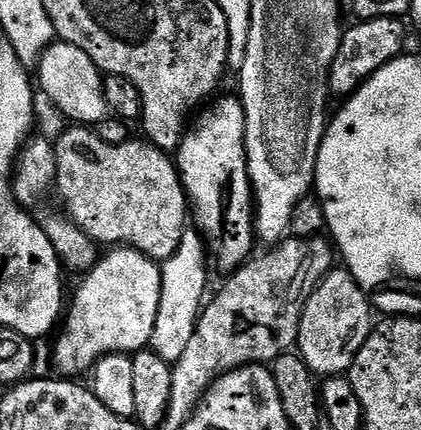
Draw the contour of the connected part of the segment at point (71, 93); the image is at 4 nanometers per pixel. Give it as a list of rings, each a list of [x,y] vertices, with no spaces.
[[[66,42],[50,44],[39,58],[37,71],[37,84],[41,92],[43,87],[44,94],[55,103],[56,110],[68,116],[71,122],[79,126],[99,126],[95,124],[109,116],[107,99],[103,93],[104,73],[100,72],[85,50]]]

